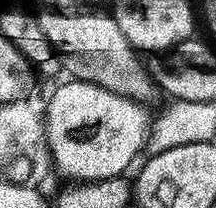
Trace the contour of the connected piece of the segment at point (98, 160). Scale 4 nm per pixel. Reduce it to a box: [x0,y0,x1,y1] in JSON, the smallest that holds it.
[45,79,152,182]

